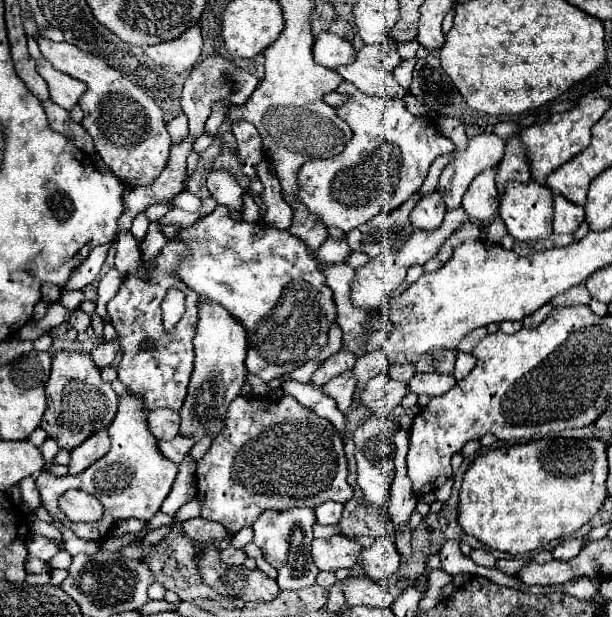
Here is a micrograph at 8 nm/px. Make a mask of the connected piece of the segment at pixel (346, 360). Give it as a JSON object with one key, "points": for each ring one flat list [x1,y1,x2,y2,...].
{"points":[[340,350,340,352,334,354,332,358,328,358,328,360,312,374,310,384,312,384,312,386,322,386,322,384,326,384,330,378,342,374,344,370,352,370,354,362,356,362,356,358,352,358,352,354,348,354,348,352,344,354,344,352]]}

